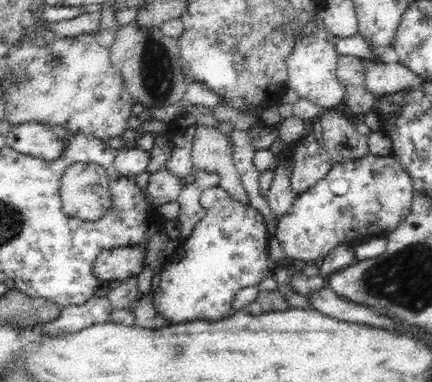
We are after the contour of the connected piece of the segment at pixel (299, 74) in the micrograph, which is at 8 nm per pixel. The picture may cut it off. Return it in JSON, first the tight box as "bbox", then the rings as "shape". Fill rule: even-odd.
{"bbox":[285,31,345,109],"shape":[[[325,31],[301,35],[295,40],[293,50],[287,59],[288,77],[285,80],[287,88],[293,88],[304,99],[327,109],[335,108],[345,101],[345,89],[337,78],[336,64],[340,54],[336,47],[327,41]]]}

